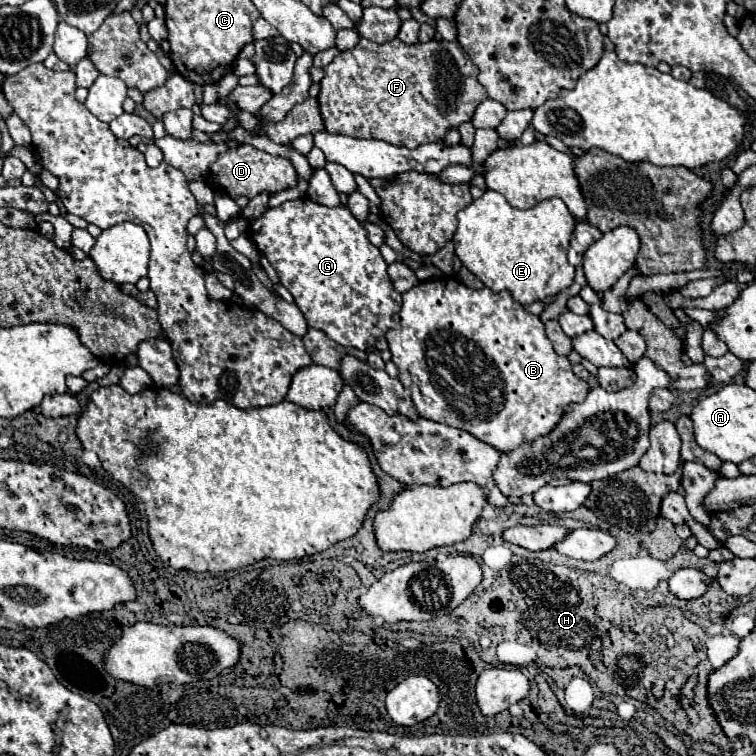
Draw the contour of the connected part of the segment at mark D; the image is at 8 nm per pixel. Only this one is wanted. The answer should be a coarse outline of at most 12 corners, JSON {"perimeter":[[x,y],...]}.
{"perimeter":[[251,145],[227,149],[207,183],[231,199],[297,185],[295,167]]}

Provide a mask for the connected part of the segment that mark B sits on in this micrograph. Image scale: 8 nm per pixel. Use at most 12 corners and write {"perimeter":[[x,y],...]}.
{"perimeter":[[427,279],[385,333],[417,413],[509,453],[587,381],[509,291]]}

